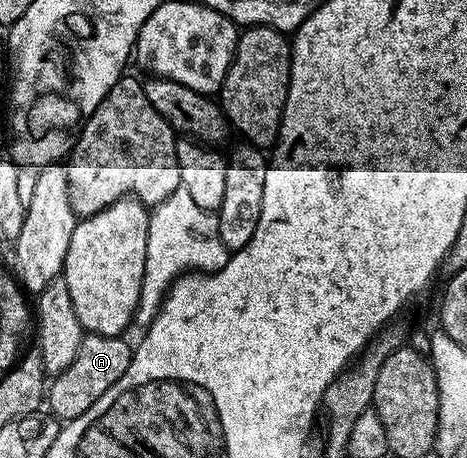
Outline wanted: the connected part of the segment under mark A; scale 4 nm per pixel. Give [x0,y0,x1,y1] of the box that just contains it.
[48,335,132,422]

